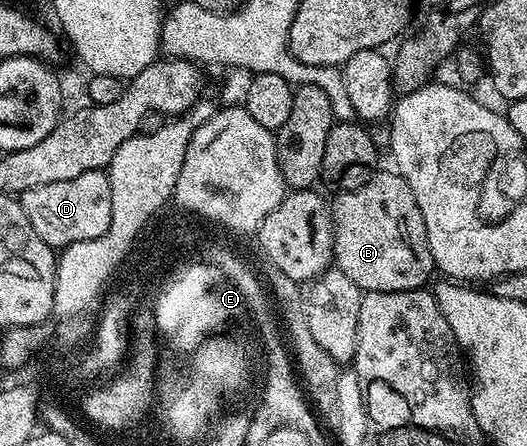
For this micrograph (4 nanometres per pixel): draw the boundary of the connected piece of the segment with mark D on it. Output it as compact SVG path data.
M103 170L88 171L84 175L76 175L76 179L64 179L64 183L44 183L44 187L36 187L32 191L24 191L20 194L22 210L28 215L28 223L55 250L61 251L68 245L74 245L77 241L96 239L104 235L110 226L110 178Z

